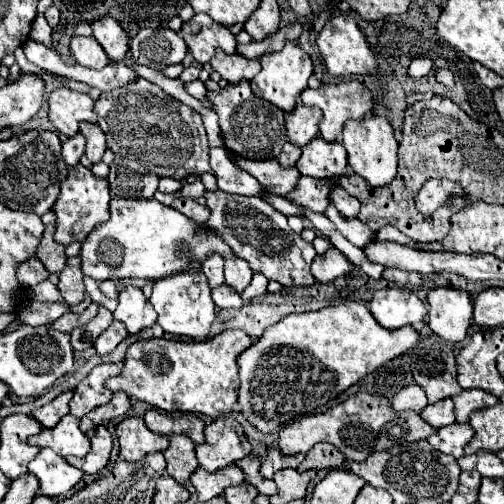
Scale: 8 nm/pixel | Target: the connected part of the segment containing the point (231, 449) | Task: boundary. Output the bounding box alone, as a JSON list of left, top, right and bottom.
[197,416,251,472]

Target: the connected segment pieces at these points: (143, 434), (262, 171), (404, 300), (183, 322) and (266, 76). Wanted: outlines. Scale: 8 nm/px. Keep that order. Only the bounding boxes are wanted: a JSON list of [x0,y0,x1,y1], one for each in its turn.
[[115,418,169,462],[229,154,299,196],[369,288,427,330],[151,272,215,340],[251,42,313,112]]

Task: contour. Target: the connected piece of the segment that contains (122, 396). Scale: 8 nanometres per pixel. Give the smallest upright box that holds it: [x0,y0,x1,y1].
[81,392,131,434]

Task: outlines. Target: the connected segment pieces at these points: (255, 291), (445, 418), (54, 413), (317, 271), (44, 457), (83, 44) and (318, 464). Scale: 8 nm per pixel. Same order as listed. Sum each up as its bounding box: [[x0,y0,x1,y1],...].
[[243,272,267,304],[421,400,455,428],[33,390,73,428],[311,248,353,284],[29,450,83,496],[71,36,109,70],[299,442,345,472]]

